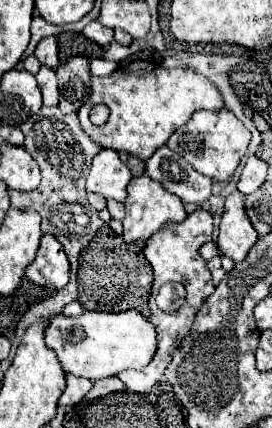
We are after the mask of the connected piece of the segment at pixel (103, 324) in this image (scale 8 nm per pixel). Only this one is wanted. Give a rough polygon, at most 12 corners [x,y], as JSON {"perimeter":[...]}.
{"perimeter":[[135,309],[53,317],[45,343],[95,381],[149,365],[155,327]]}

